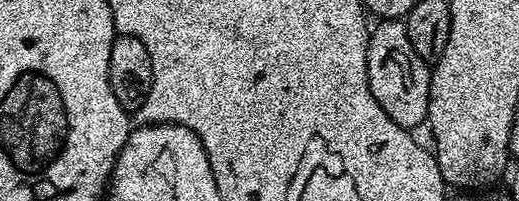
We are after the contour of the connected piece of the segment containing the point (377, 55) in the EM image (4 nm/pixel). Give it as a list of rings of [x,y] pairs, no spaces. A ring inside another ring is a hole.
[[[382,19],[376,24],[367,44],[366,72],[370,80],[370,92],[397,125],[405,129],[418,126],[426,122],[428,116],[430,65],[413,49],[404,21]]]

